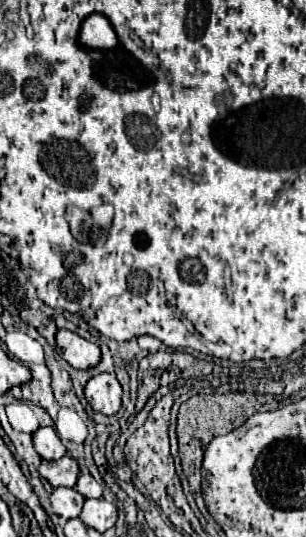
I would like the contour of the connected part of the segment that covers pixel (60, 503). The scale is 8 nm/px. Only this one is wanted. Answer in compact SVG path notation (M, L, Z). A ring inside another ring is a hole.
M56 487L50 495L50 503L52 503L52 509L56 515L60 515L64 519L74 519L82 511L84 497L76 489Z

